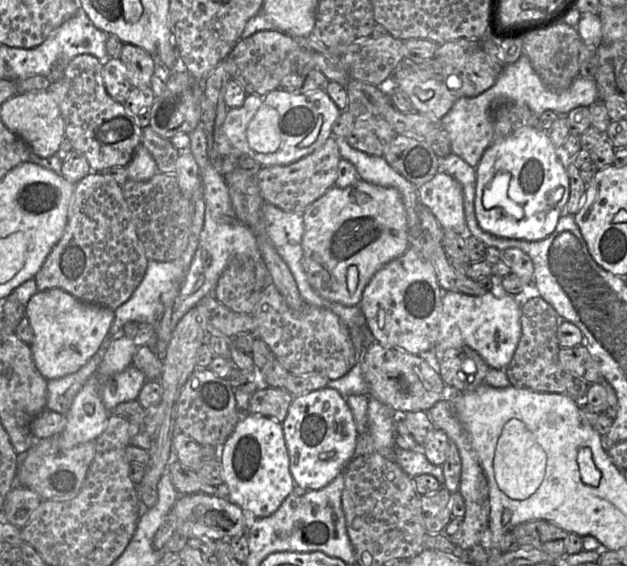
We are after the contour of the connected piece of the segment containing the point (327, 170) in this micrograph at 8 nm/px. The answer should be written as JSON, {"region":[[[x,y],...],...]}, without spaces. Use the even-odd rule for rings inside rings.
{"region":[[[332,135],[321,147],[298,161],[288,165],[262,167],[256,175],[260,194],[266,203],[286,212],[303,214],[309,205],[335,186],[341,158],[336,139]]]}

